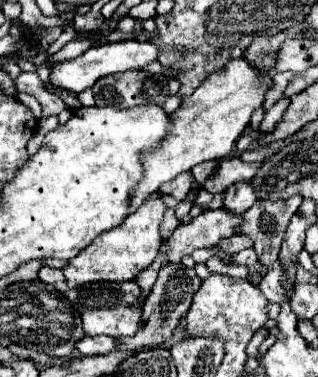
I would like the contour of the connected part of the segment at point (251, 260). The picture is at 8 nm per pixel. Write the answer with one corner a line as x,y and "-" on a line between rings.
248,248
248,250
242,250
242,252
234,254
232,260
234,260
234,264
244,264
244,266
252,268
252,266
258,264
258,254
256,254
254,248

